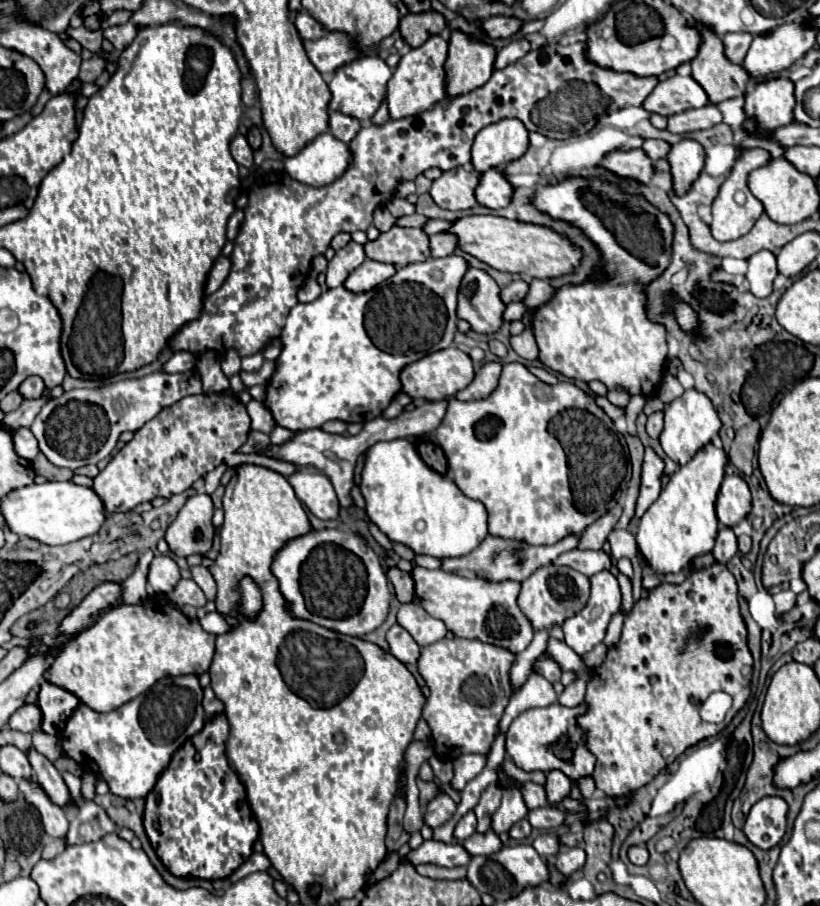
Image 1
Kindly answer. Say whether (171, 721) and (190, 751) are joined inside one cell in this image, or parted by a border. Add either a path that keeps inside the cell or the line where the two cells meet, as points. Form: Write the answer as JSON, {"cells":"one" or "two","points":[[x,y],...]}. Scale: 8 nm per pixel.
{"cells":"two","points":[[152,790],[160,775],[170,764],[175,752],[188,739],[194,737],[196,733],[199,733],[204,728],[208,717]]}

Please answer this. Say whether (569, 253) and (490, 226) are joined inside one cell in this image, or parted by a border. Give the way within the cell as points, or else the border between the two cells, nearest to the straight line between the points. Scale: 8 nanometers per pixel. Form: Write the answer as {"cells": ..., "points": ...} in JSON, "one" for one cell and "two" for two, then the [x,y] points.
{"cells":"one","points":[[529,244]]}

